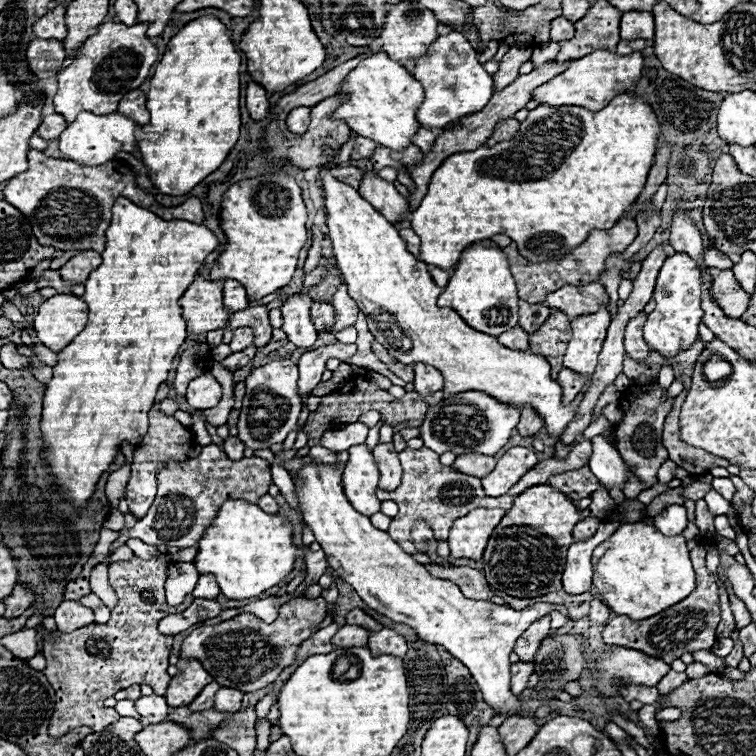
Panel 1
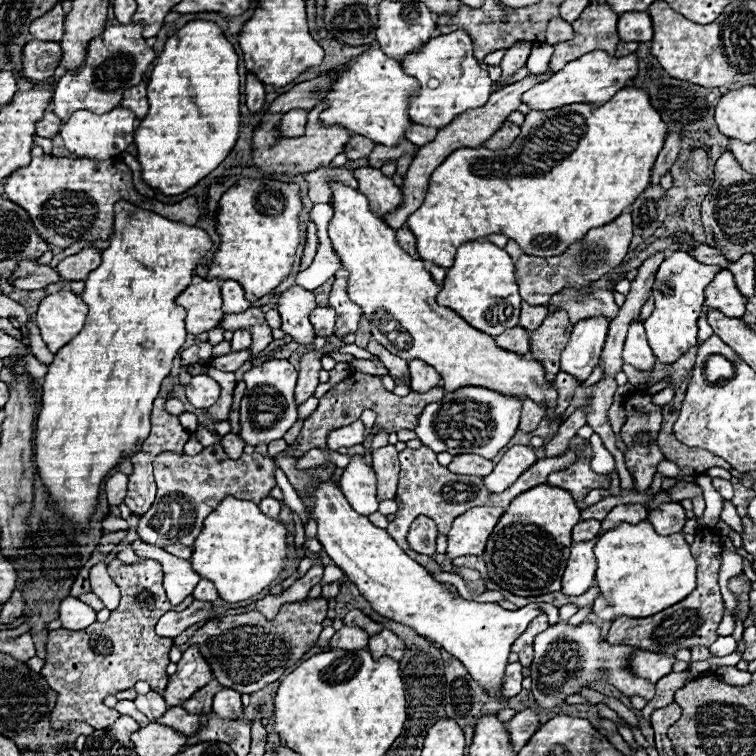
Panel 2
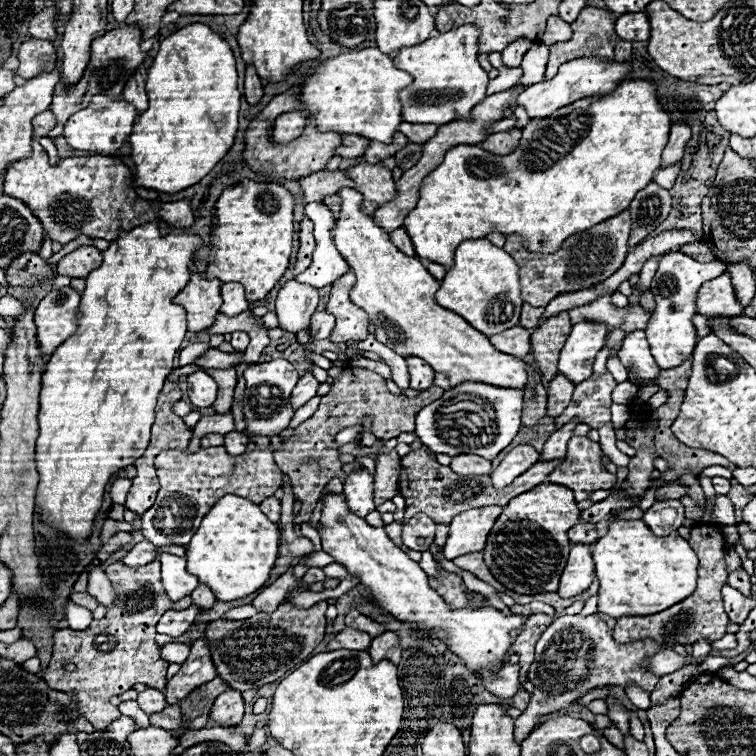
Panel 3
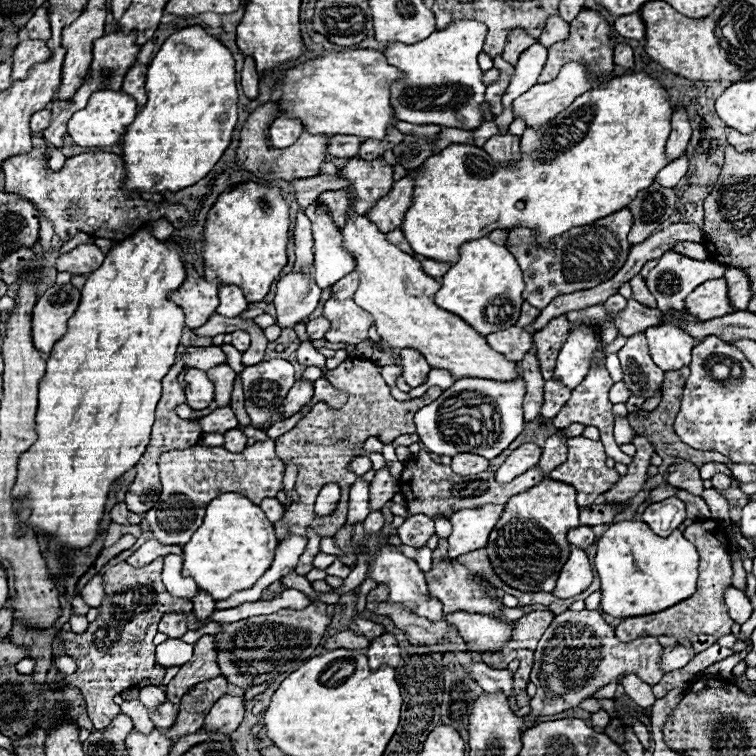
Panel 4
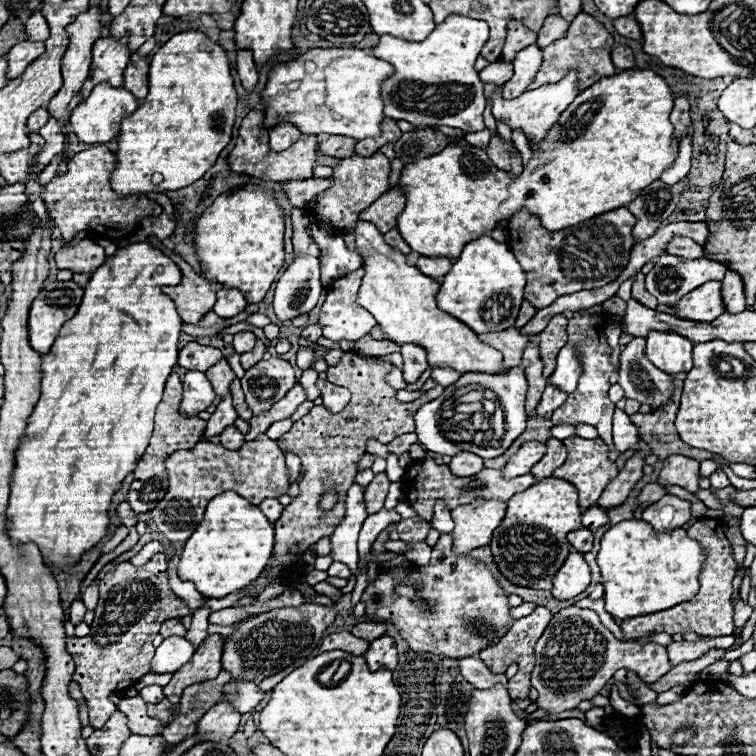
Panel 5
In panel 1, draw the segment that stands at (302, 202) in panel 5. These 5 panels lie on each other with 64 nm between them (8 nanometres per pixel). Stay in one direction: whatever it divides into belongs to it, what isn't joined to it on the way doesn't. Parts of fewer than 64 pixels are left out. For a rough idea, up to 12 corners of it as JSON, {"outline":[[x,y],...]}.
{"outline":[[356,166],[332,170],[336,178],[342,178],[346,184],[358,188],[364,170]]}

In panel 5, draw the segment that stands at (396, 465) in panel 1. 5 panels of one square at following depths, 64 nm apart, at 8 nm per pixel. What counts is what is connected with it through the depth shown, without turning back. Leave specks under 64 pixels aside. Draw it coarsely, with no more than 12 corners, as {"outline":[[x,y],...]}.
{"outline":[[376,474],[366,486],[368,514],[384,508],[390,480]]}

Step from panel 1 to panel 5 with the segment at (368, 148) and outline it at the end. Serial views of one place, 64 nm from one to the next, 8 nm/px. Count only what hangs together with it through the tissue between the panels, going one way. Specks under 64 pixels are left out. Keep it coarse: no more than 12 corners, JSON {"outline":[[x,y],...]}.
{"outline":[[324,136],[320,154],[348,158],[354,138]]}

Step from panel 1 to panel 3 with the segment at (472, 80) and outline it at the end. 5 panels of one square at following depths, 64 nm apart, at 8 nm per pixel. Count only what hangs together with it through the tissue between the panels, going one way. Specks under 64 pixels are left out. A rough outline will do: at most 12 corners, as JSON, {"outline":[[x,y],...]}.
{"outline":[[466,24],[400,50],[402,118],[442,126],[486,98]]}

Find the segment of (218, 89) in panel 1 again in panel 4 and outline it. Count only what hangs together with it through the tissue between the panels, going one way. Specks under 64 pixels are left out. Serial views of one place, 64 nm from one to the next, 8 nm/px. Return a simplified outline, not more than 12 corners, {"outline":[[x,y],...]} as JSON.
{"outline":[[202,26],[148,66],[126,192],[200,182],[232,142],[232,52]]}

